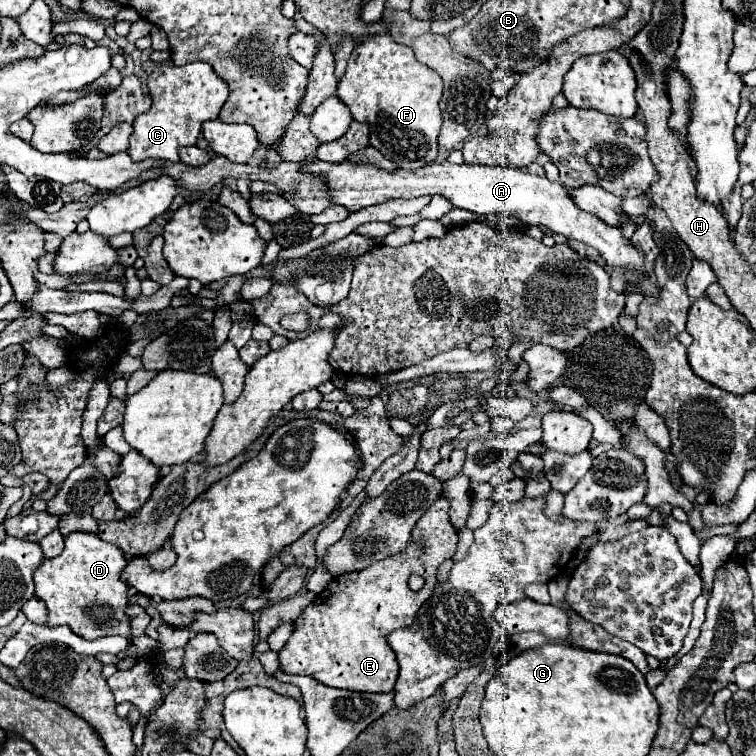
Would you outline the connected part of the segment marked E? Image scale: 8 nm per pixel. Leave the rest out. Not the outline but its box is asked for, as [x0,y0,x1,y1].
[279,496,457,692]

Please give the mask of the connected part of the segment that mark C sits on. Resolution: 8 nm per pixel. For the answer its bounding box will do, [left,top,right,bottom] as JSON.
[129,62,229,162]

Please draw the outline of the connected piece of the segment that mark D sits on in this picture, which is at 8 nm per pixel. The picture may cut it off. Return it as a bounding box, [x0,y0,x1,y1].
[33,532,129,640]

